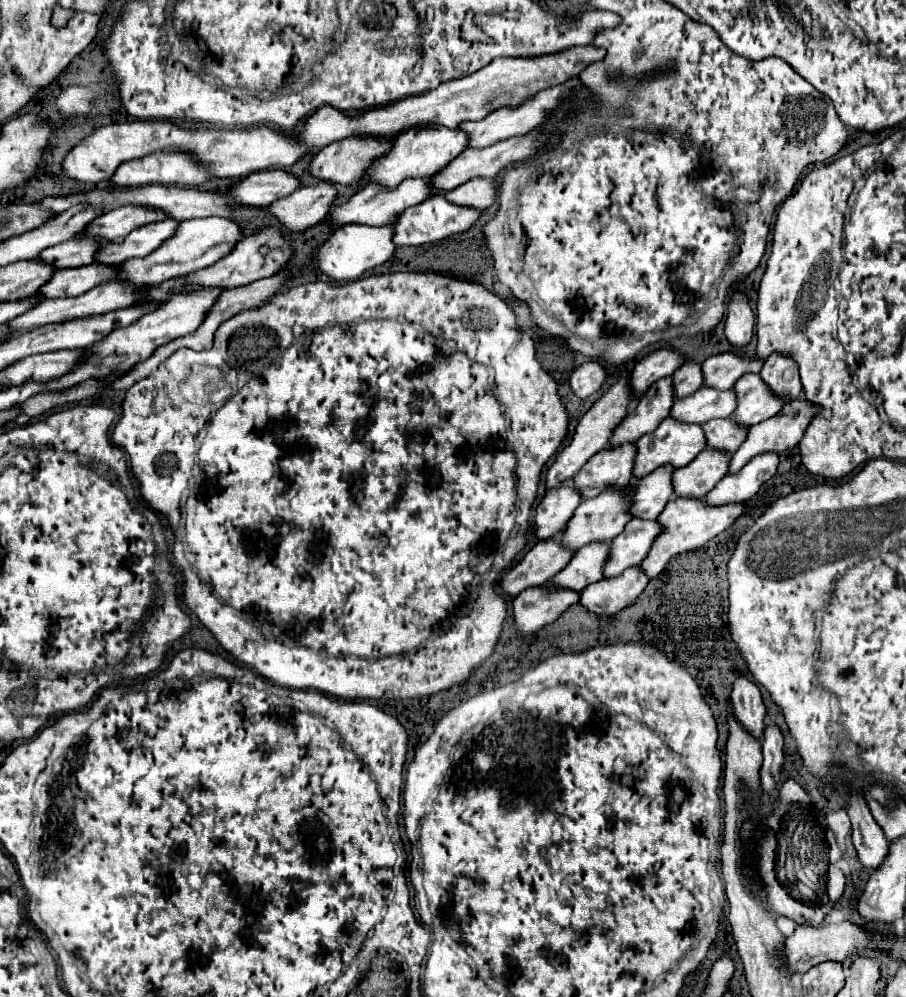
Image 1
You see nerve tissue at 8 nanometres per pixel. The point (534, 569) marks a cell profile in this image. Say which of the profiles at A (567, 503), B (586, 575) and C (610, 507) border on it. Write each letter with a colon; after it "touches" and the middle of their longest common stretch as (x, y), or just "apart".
A: touches (549, 538)
B: touches (560, 569)
C: touches (564, 546)

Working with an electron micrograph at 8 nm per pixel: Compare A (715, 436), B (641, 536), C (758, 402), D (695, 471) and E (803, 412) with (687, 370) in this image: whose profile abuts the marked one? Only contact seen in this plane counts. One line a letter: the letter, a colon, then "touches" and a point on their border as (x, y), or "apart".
A: apart
B: apart
C: apart
D: apart
E: apart

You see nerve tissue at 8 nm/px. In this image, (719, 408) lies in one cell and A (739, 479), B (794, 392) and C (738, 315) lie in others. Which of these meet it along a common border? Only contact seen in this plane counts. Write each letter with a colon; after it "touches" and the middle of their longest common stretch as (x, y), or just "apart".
A: apart
B: apart
C: apart

